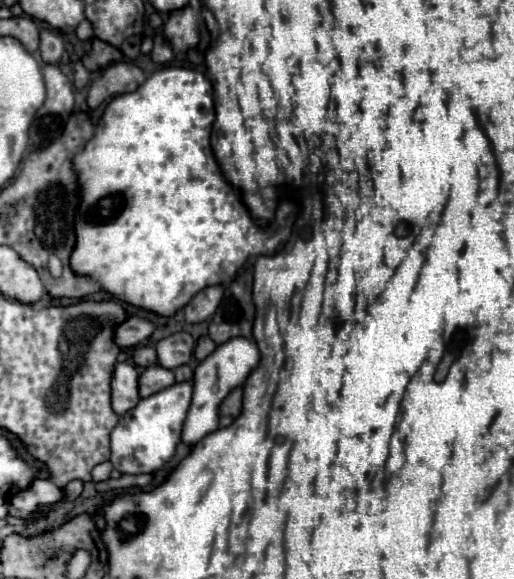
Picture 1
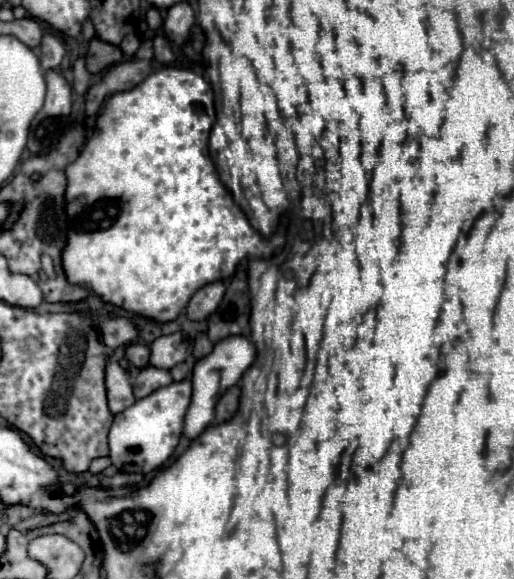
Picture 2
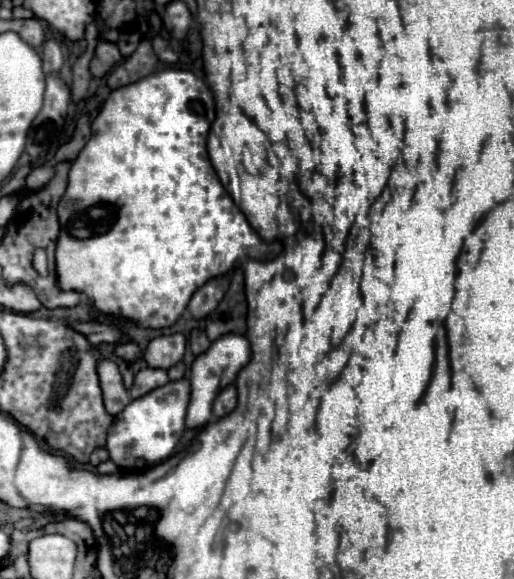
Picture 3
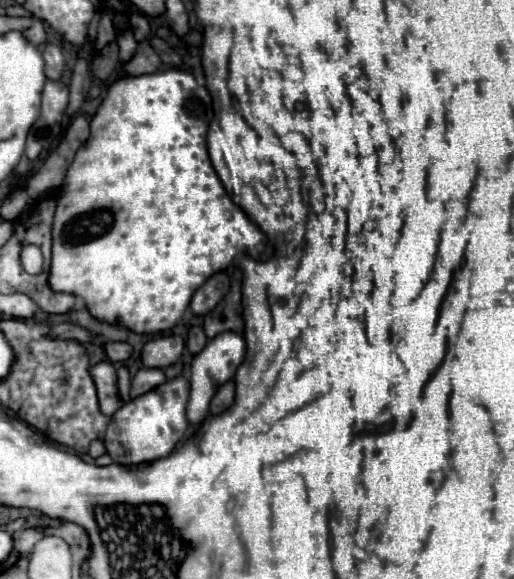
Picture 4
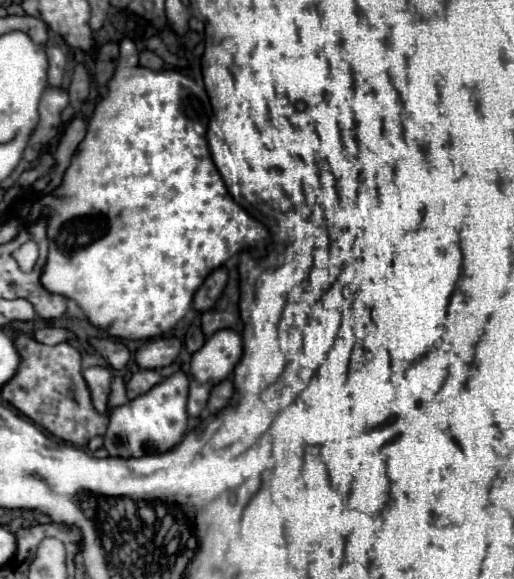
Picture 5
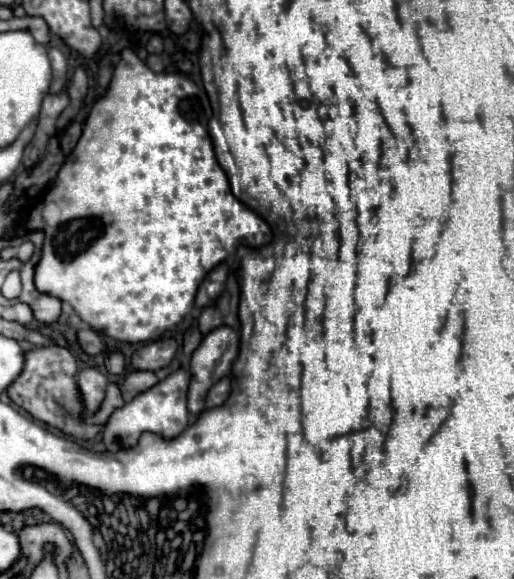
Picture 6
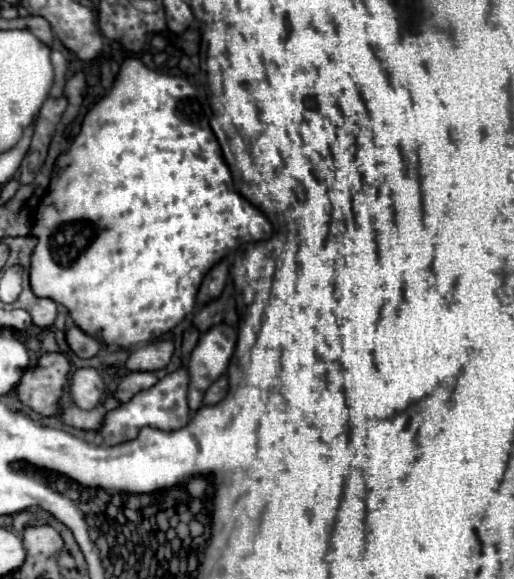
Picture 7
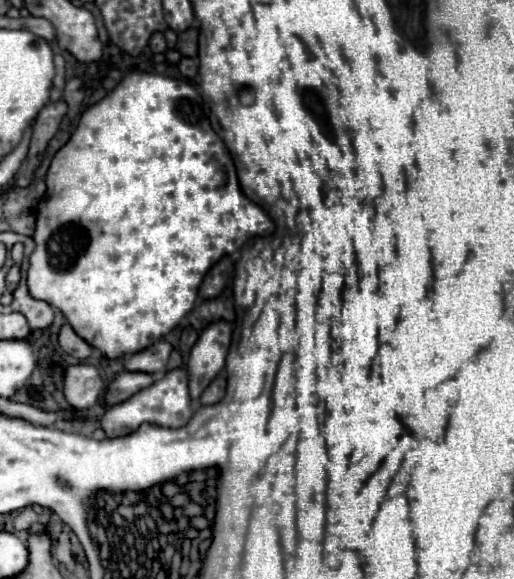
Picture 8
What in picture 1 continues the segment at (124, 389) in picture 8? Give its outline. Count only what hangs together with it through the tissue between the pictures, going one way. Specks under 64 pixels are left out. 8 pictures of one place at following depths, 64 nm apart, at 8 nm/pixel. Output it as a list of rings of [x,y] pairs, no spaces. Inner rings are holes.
[[[158,364],[144,368],[144,372],[138,378],[138,392],[142,398],[148,398],[168,386],[174,384],[174,372],[160,368]]]

